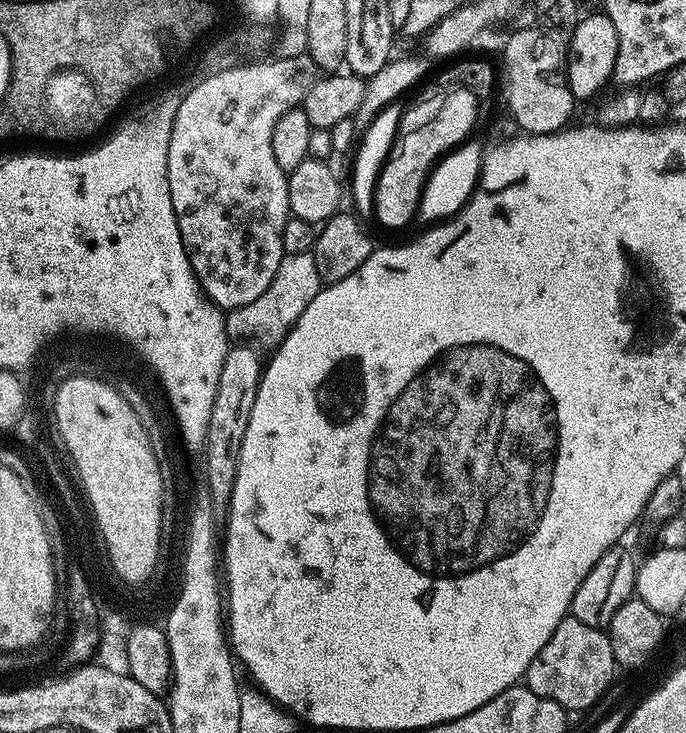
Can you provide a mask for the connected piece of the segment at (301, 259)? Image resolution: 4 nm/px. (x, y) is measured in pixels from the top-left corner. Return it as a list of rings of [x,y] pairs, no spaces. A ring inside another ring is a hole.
[[[311,253],[284,255],[282,262],[279,263],[274,282],[267,287],[263,294],[254,302],[250,302],[244,307],[231,309],[225,315],[225,328],[229,337],[236,338],[246,331],[252,334],[256,332],[276,334],[278,338],[286,336],[306,306],[320,292],[321,287],[322,281]]]

